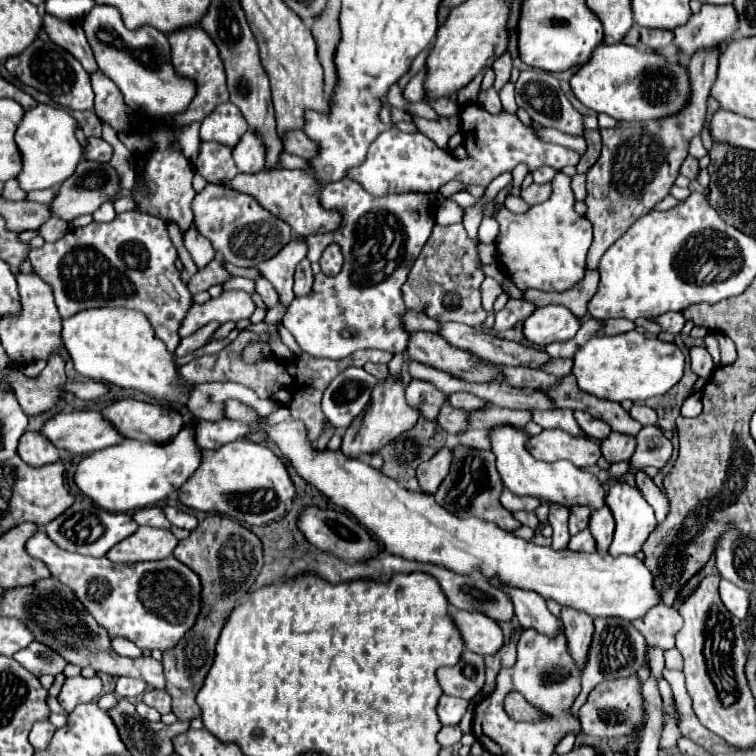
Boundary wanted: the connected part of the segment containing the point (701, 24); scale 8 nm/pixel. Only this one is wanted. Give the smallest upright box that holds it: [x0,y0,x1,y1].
[674,4,736,56]

